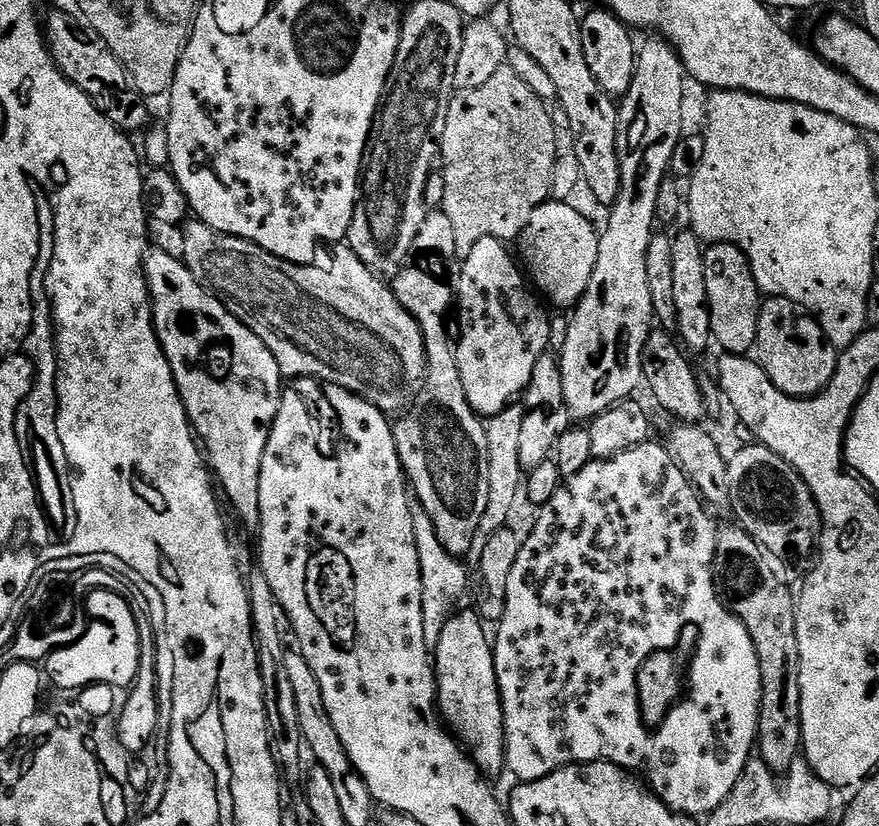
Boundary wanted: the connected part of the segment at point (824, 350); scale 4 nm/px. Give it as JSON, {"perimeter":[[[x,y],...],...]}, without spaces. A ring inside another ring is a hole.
{"perimeter":[[[769,296],[760,305],[754,352],[774,386],[788,396],[815,396],[823,392],[836,373],[838,352],[824,337],[819,322],[792,300],[781,296]]]}

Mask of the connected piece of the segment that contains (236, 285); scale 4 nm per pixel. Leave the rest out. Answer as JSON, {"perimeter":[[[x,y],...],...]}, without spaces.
{"perimeter":[[[192,218],[182,230],[182,259],[194,274],[195,280],[213,291],[232,314],[237,323],[244,324],[274,354],[281,377],[317,376],[324,384],[348,384],[348,376],[356,384],[348,384],[347,391],[372,403],[379,412],[399,414],[415,401],[428,371],[424,353],[424,339],[418,322],[400,305],[391,287],[368,268],[347,244],[334,249],[334,272],[318,267],[290,263],[262,250],[257,244],[236,236],[224,235]]]}

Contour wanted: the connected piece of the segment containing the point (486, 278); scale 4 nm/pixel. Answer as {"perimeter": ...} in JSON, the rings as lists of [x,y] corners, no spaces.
{"perimeter":[[[482,238],[482,242],[474,242],[474,248],[470,250],[469,256],[459,265],[460,281],[454,284],[454,304],[457,309],[460,307],[460,340],[458,336],[454,344],[456,361],[458,362],[458,374],[462,378],[462,390],[466,390],[466,398],[470,402],[470,406],[476,412],[476,415],[481,418],[491,418],[507,410],[508,406],[517,397],[526,392],[531,375],[534,372],[534,366],[549,351],[550,346],[548,346],[548,343],[552,340],[552,324],[548,321],[548,316],[544,313],[543,306],[539,304],[541,301],[538,299],[537,293],[530,287],[529,281],[526,279],[521,265],[518,263],[517,257],[513,253],[512,257],[508,253],[508,248],[509,245],[498,238]]]}

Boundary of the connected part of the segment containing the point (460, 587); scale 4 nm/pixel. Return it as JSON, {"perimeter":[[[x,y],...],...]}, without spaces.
{"perimeter":[[[415,500],[410,504],[411,518],[414,521],[414,536],[418,546],[420,577],[423,582],[423,634],[430,652],[435,651],[438,640],[444,635],[446,622],[455,613],[456,605],[462,598],[467,586],[470,586],[470,574],[457,557],[450,555],[441,542],[438,541],[430,516],[425,508]]]}

